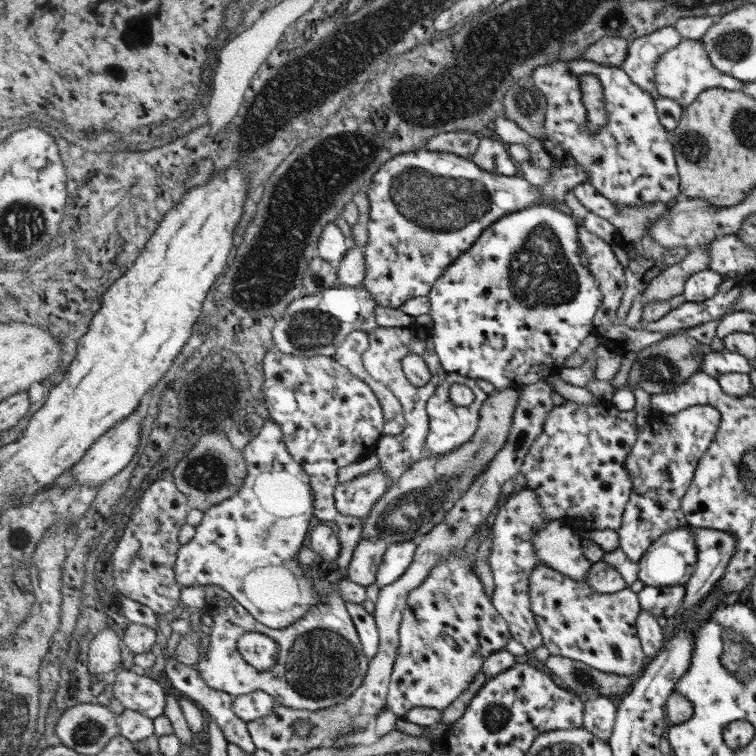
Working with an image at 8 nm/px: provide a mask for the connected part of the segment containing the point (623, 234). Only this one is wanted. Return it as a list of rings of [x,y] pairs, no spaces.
[[[585,181],[583,184],[576,186],[575,196],[591,211],[599,216],[606,218],[617,227],[619,232],[618,240],[624,245],[629,253],[629,264],[626,268],[627,289],[624,290],[624,297],[622,298],[620,308],[618,310],[618,317],[614,324],[619,324],[627,318],[635,298],[642,294],[647,288],[647,285],[657,278],[664,270],[671,268],[675,263],[684,260],[684,258],[692,251],[689,247],[675,247],[667,248],[660,242],[657,242],[648,229],[648,224],[652,220],[658,220],[660,216],[668,214],[668,205],[664,202],[648,202],[642,206],[616,206],[616,204],[597,193],[596,186],[590,182]]]

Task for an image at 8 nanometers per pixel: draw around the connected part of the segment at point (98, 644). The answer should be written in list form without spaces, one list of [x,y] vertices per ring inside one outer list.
[[[111,628],[101,630],[91,644],[91,654],[89,654],[91,674],[105,679],[105,675],[113,676],[123,670],[123,647],[123,640],[115,630]]]

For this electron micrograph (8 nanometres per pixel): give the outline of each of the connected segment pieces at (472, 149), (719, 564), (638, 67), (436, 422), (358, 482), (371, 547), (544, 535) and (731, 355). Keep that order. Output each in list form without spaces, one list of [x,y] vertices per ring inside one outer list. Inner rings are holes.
[[[470,131],[445,132],[431,138],[427,150],[457,154],[473,160],[480,145],[481,135]]]
[[[692,527],[699,549],[696,572],[686,584],[682,607],[689,610],[702,602],[728,572],[736,552],[734,534],[729,531]]]
[[[667,27],[647,37],[635,40],[625,62],[620,66],[639,86],[656,95],[655,65],[658,58],[677,47],[684,38],[675,27]]]
[[[449,373],[448,378],[437,388],[436,394],[429,400],[428,414],[430,418],[429,435],[425,439],[424,456],[431,458],[438,454],[451,453],[459,446],[465,445],[473,439],[477,429],[479,429],[479,413],[483,409],[483,404],[488,400],[489,394],[479,388],[479,383],[475,379],[463,377],[458,373]],[[453,384],[463,384],[469,386],[475,392],[476,400],[471,406],[457,406],[451,401],[451,386]]]
[[[376,468],[368,475],[339,484],[335,492],[337,509],[343,515],[365,519],[393,482],[386,470]]]
[[[361,539],[354,550],[354,557],[348,568],[348,578],[361,586],[369,586],[377,580],[379,564],[390,547],[386,540]]]
[[[549,521],[532,538],[536,553],[547,566],[586,582],[592,562],[585,556],[582,538],[561,521]]]
[[[713,350],[706,354],[701,365],[702,372],[719,380],[723,374],[748,374],[751,371],[751,362],[740,354],[724,350]]]

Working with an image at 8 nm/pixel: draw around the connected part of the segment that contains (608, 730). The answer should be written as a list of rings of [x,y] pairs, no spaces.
[[[607,696],[585,700],[584,727],[605,742],[610,742],[615,729],[617,702]]]

